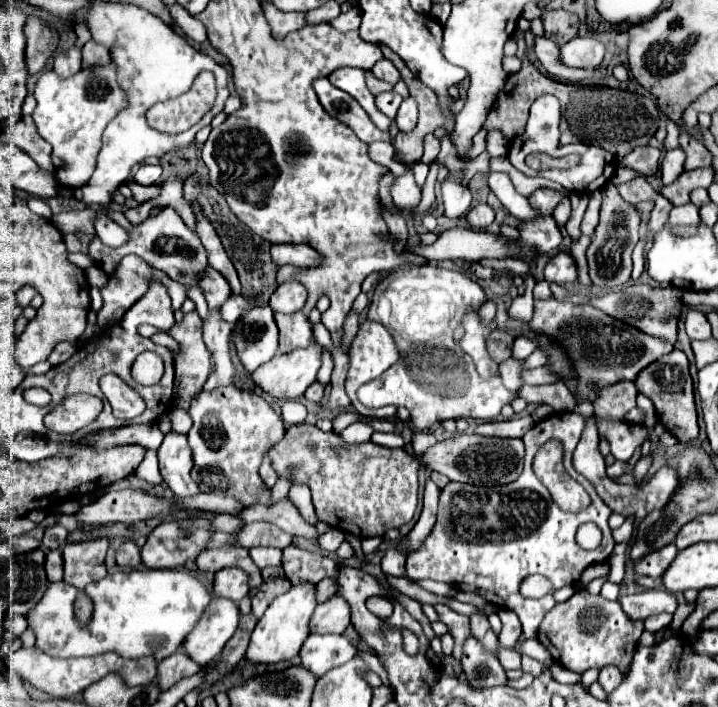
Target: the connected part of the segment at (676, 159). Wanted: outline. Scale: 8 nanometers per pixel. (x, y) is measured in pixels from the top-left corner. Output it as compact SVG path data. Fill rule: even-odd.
M673 149L669 153L665 153L665 159L661 163L661 169L663 169L663 183L669 185L673 183L685 169L683 169L683 159L685 155L681 153L681 149Z

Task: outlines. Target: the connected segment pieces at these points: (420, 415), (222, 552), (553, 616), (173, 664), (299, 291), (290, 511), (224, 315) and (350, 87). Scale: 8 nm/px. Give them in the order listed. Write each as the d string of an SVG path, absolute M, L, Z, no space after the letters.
M433 265L401 267L383 277L367 311L369 321L379 321L389 329L399 349L399 361L379 379L373 379L357 391L365 407L405 407L411 413L415 431L427 431L443 419L495 419L501 407L511 403L519 391L503 385L501 377L485 379L477 373L471 357L465 357L453 343L455 327L467 307L481 307L487 301L480 285L459 271Z
M235 543L235 545L223 545L223 547L217 547L217 549L205 549L197 557L199 571L213 571L215 573L219 569L233 567L233 565L249 571L249 575L251 575L251 587L257 587L257 585L263 583L259 569L255 567L255 563L249 557L249 549L241 547L239 543Z
M587 589L577 591L569 601L557 603L543 619L537 639L551 653L551 657L569 671L583 673L591 667L617 665L625 671L625 665L633 659L637 641L645 631L643 621L633 621L625 615L619 601L607 601L591 595Z
M179 649L177 653L173 653L171 657L167 657L159 663L157 683L161 685L161 689L169 689L179 679L197 673L197 669L199 669L199 663L195 663L183 649Z
M287 281L277 287L271 295L269 305L275 313L295 313L301 311L307 301L307 287L299 281Z
M285 497L283 501L279 501L279 503L271 505L271 507L267 507L267 505L253 505L253 507L245 507L239 513L233 513L233 515L243 519L245 523L273 521L281 529L287 529L287 533L291 531L293 535L299 535L299 537L317 537L315 527L305 523L305 519L295 509L295 505L291 503L289 497Z
M233 295L223 307L221 307L221 319L229 325L235 325L237 319L247 311L247 301L241 295Z
M341 67L341 69L337 69L329 75L329 81L335 87L343 89L345 93L353 95L379 129L385 129L385 131L389 129L391 119L377 109L375 97L371 95L371 91L365 85L365 71L363 69L359 69L359 67Z

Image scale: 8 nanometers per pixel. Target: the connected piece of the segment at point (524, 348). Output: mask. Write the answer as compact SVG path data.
M517 337L515 343L513 343L513 357L515 357L515 359L527 359L537 347L539 347L539 343L537 343L535 339Z

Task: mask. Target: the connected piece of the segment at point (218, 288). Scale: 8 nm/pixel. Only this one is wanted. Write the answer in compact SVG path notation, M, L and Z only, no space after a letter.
M209 269L209 277L205 277L201 289L203 289L203 293L205 293L205 299L207 299L209 309L219 309L219 307L231 297L231 287L229 287L229 283L227 283L225 277L223 277L219 271L215 271L215 269Z

